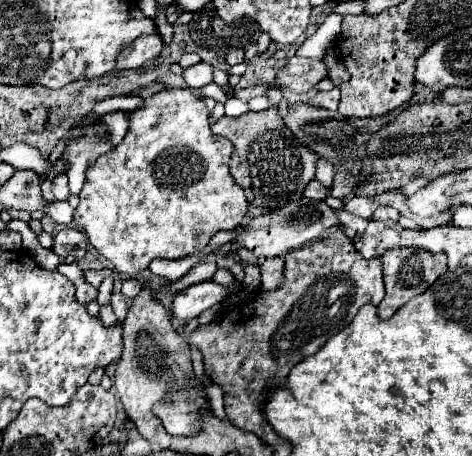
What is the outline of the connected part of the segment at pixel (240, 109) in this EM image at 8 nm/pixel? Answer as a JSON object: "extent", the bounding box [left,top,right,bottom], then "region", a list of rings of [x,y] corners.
{"extent":[225,98,249,118],"region":[[[229,98],[225,102],[225,116],[231,116],[231,118],[237,118],[241,114],[245,114],[249,108],[247,108],[247,102],[243,100],[235,100],[235,98]]]}

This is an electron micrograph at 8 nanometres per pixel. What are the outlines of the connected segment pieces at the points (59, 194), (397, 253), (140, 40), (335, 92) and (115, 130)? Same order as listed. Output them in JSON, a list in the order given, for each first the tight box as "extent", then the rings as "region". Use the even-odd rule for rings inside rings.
[{"extent":[51,174,69,200],"region":[[[65,174],[55,176],[51,184],[53,184],[53,194],[55,194],[55,200],[67,200],[67,196],[69,196],[69,188],[67,188]]]},{"extent":[377,248,447,318],"region":[[[391,248],[383,254],[383,280],[385,280],[385,298],[377,306],[381,318],[391,318],[405,302],[413,296],[423,294],[441,274],[447,272],[447,258],[443,252],[433,254],[421,248]]]},{"extent":[117,34,163,68],"region":[[[143,34],[137,36],[131,44],[127,44],[117,54],[117,68],[141,68],[147,60],[155,58],[163,48],[163,40],[159,34]]]},{"extent":[309,88,339,110],"region":[[[333,88],[331,92],[317,92],[309,104],[319,106],[319,108],[327,108],[327,110],[337,110],[339,104],[339,88]]]},{"extent":[103,110,129,144],"region":[[[129,110],[109,112],[103,116],[103,120],[105,120],[105,126],[109,128],[109,134],[113,136],[113,144],[121,144],[121,140],[129,130]]]}]

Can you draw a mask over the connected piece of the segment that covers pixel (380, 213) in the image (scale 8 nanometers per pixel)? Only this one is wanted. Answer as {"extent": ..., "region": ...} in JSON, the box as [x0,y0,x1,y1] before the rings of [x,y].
{"extent":[373,206,401,222],"region":[[[381,206],[381,208],[375,210],[373,218],[377,218],[377,220],[393,220],[393,222],[397,222],[397,220],[401,218],[401,214],[399,214],[395,208],[391,208],[391,206]]]}

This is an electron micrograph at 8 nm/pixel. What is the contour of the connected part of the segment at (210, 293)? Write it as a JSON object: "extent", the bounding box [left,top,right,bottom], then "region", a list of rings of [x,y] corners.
{"extent":[171,280,229,324],"region":[[[211,280],[193,284],[175,294],[175,298],[171,302],[171,316],[177,318],[181,324],[185,324],[191,318],[197,318],[207,308],[223,302],[223,298],[227,294],[229,294],[227,288],[223,288]]]}

